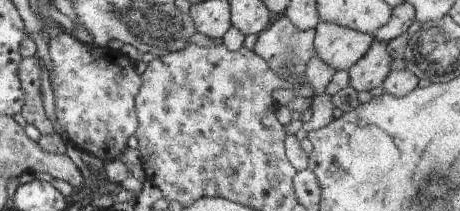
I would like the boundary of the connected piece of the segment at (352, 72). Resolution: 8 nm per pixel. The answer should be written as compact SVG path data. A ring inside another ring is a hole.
M375 38L367 54L360 58L348 70L350 84L357 90L373 90L381 86L391 72L393 56L389 52L388 43Z

